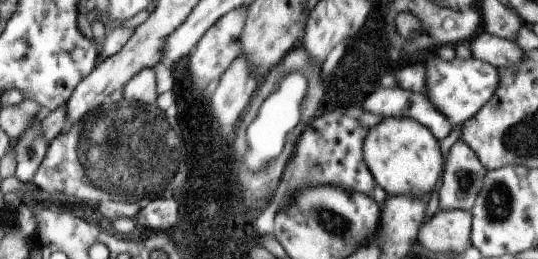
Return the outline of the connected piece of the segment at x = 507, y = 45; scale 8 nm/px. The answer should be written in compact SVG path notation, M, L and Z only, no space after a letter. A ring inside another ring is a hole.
M479 30L465 43L472 58L489 63L492 67L509 66L517 62L522 50L513 42Z

